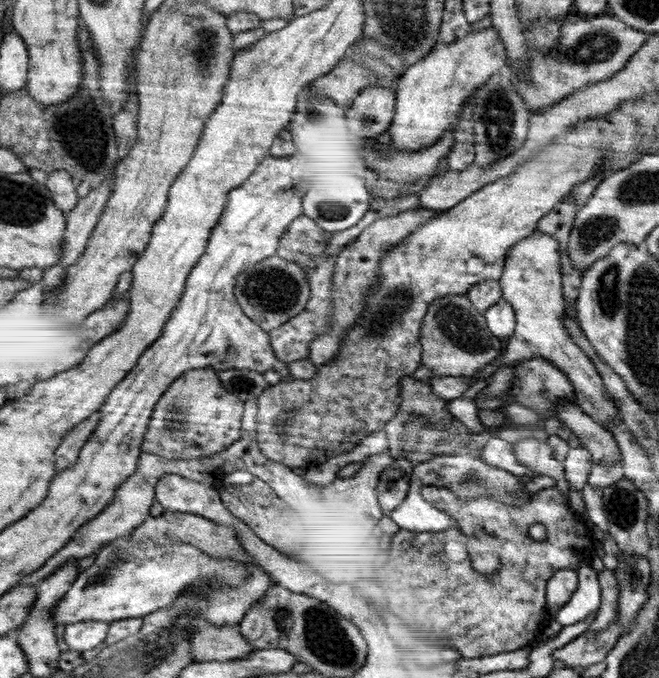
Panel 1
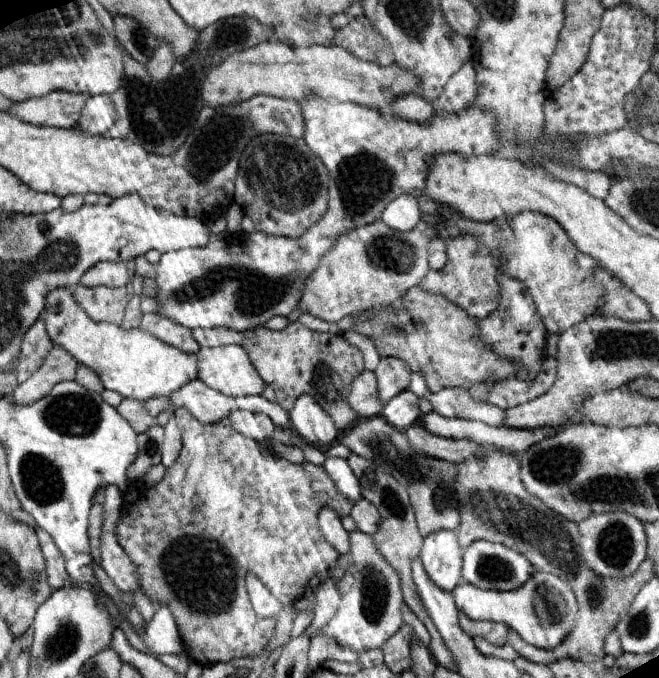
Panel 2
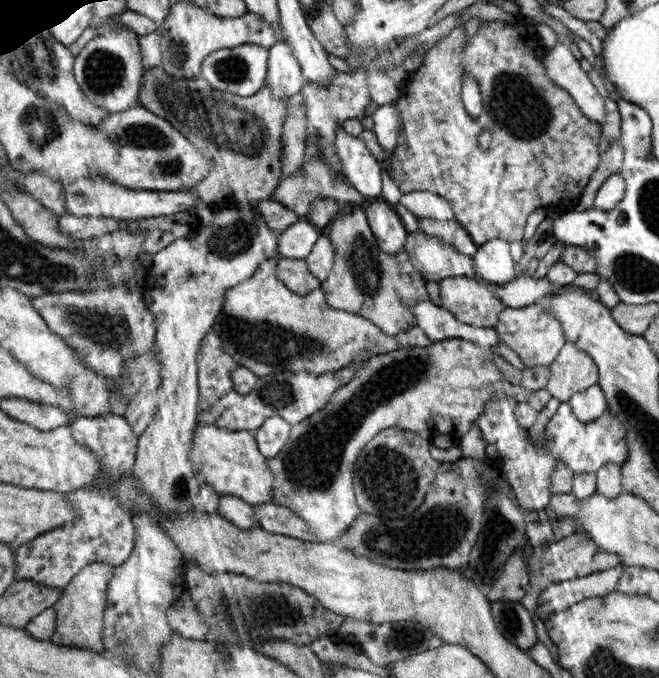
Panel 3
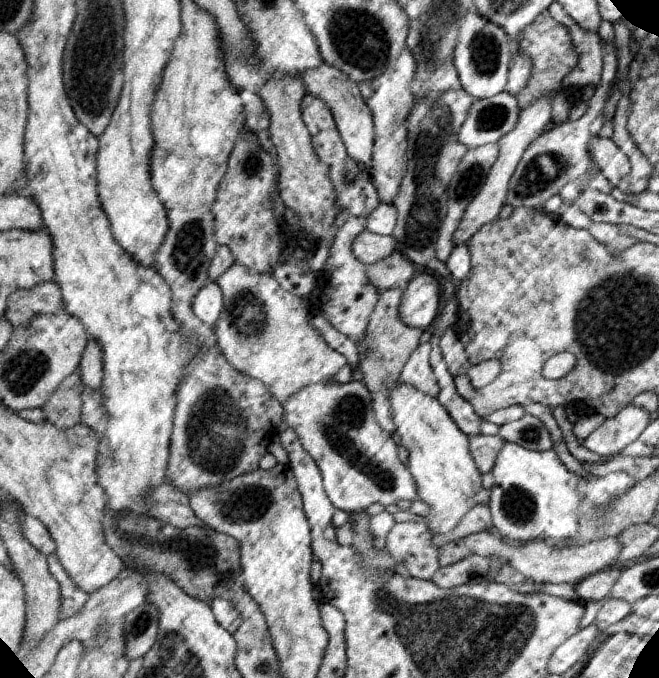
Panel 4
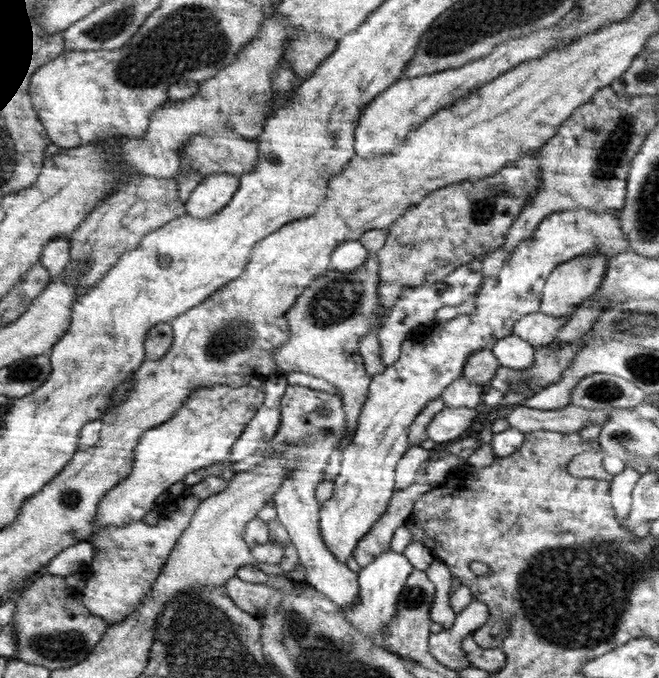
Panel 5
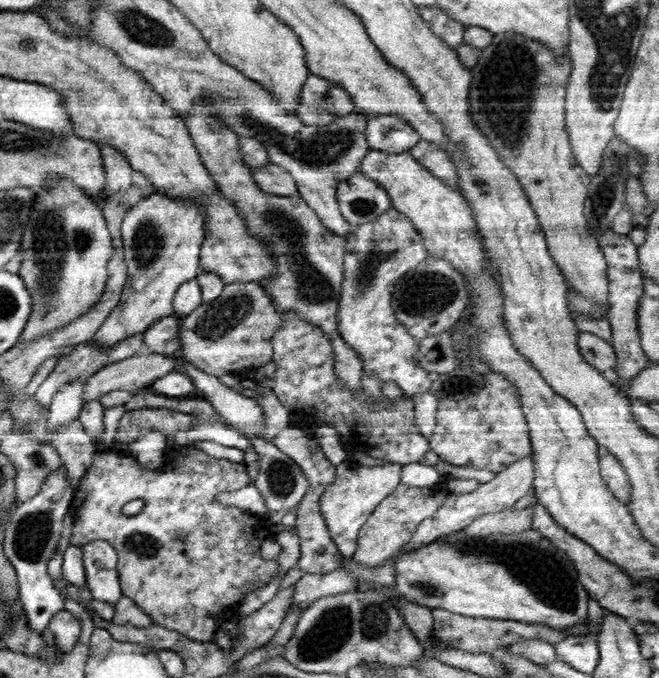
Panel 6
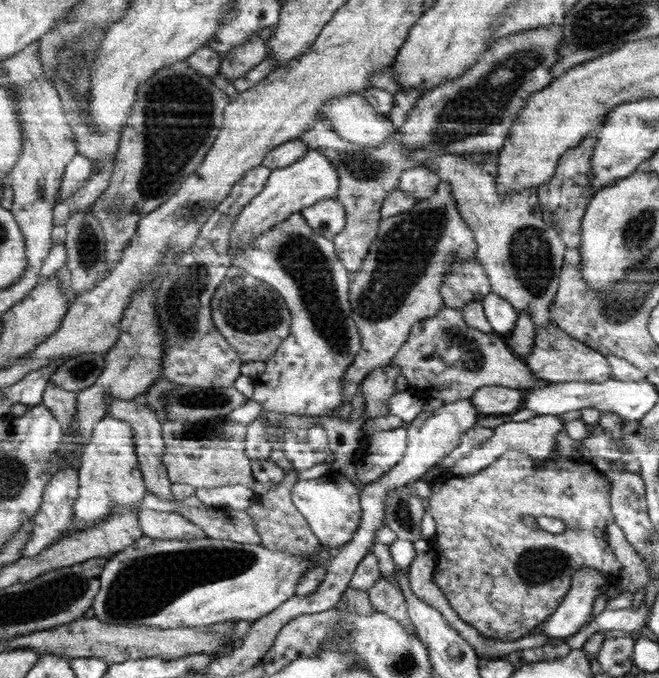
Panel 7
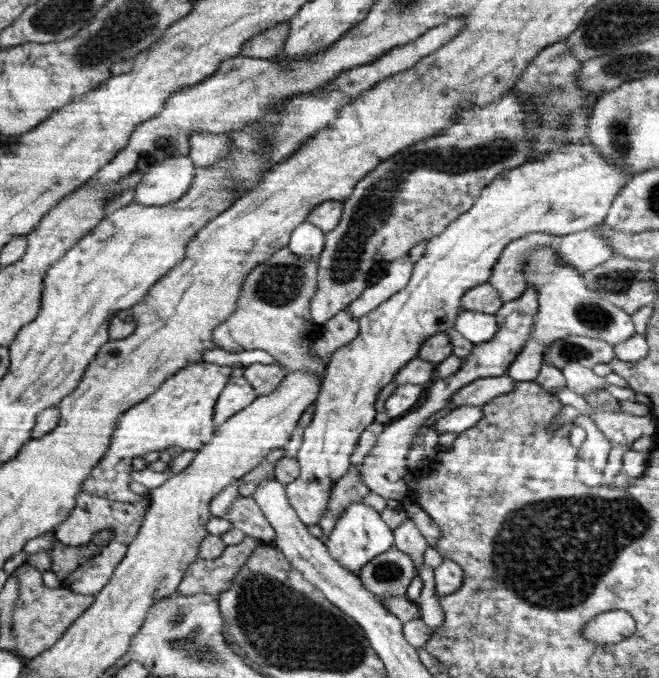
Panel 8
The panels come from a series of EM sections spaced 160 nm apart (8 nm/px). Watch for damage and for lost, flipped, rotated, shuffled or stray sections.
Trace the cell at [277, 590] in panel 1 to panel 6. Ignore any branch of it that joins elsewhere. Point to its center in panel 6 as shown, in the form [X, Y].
[335, 633]

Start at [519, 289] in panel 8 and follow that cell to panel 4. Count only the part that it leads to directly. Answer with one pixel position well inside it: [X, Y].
[353, 116]

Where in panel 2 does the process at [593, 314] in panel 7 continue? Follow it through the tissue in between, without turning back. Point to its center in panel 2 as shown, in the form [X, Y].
[495, 506]

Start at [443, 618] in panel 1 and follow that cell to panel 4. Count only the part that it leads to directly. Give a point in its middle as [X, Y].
[535, 289]

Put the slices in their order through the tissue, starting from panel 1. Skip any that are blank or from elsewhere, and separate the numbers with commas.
1, 6, 7, 3, 2, 4, 5, 8

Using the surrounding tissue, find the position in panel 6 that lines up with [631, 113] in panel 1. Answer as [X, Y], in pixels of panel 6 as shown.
[81, 79]

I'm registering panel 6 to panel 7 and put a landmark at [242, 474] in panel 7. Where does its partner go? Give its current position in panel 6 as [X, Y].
[439, 458]

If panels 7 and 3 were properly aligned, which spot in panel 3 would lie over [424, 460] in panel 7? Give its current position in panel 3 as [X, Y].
[463, 259]

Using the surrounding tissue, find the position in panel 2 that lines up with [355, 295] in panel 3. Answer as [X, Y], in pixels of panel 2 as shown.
[339, 359]

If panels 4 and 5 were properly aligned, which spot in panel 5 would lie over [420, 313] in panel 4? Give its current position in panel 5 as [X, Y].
[453, 429]

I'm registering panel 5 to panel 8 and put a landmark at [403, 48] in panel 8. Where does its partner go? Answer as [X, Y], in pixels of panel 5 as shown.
[454, 77]

